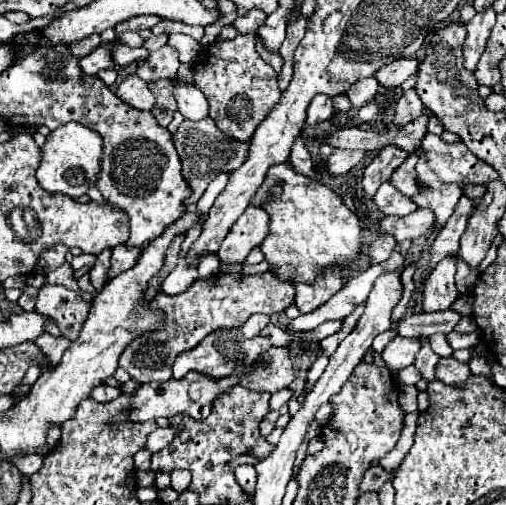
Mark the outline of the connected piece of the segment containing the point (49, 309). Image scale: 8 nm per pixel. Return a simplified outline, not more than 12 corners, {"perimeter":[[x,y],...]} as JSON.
{"perimeter":[[42,286],[36,312],[74,342],[88,302],[64,286]]}

